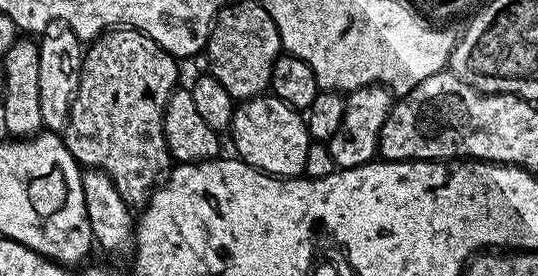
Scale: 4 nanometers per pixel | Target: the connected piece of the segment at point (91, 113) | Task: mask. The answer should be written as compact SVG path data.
M134 27L109 29L86 46L81 79L75 98L71 100L71 114L61 136L80 166L99 169L113 179L117 195L121 195L129 207L146 205L149 194L168 172L169 154L163 130L163 112L180 84L179 65L180 62L169 51Z

